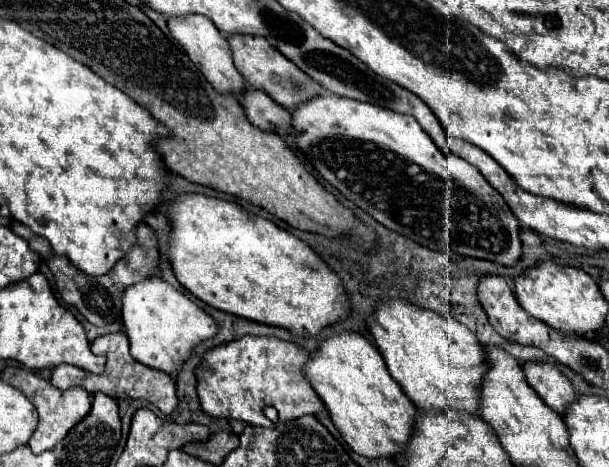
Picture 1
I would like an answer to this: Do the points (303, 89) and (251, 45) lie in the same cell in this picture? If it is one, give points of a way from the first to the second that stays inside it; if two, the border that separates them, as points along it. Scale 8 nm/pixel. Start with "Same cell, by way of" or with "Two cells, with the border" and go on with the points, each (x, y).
Same cell, by way of (275, 65)

